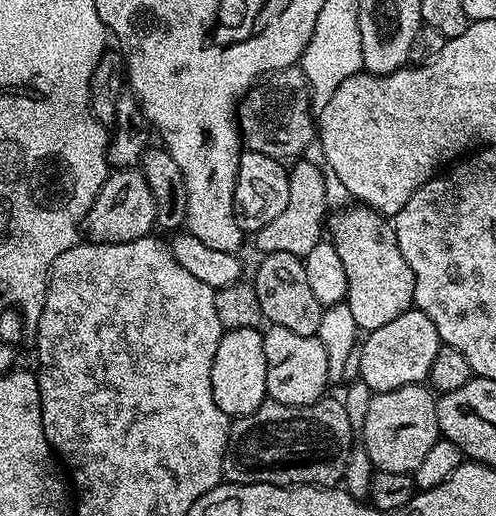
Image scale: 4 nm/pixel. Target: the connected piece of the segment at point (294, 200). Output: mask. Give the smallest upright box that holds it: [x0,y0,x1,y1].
[253,160,327,260]

